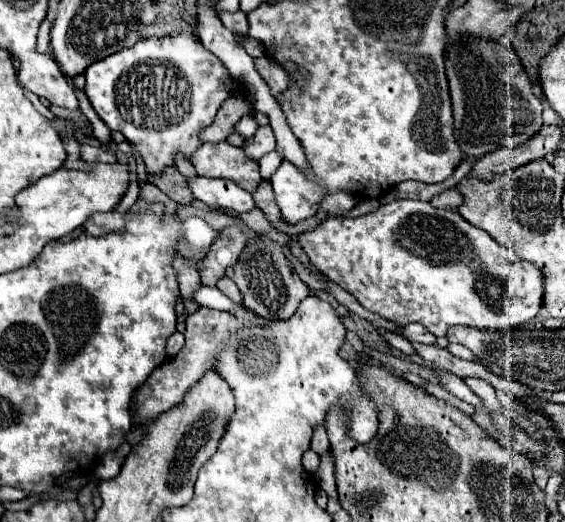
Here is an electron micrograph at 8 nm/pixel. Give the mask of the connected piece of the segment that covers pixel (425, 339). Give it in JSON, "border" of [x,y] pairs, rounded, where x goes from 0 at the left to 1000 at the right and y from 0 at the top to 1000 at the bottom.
{"border":[[[727,619],[712,628],[708,636],[694,634],[694,638],[710,642],[726,655],[740,653],[740,657],[754,657],[754,661],[765,661],[772,653],[772,646],[761,634],[754,634],[754,626],[747,626],[742,619]]]}

